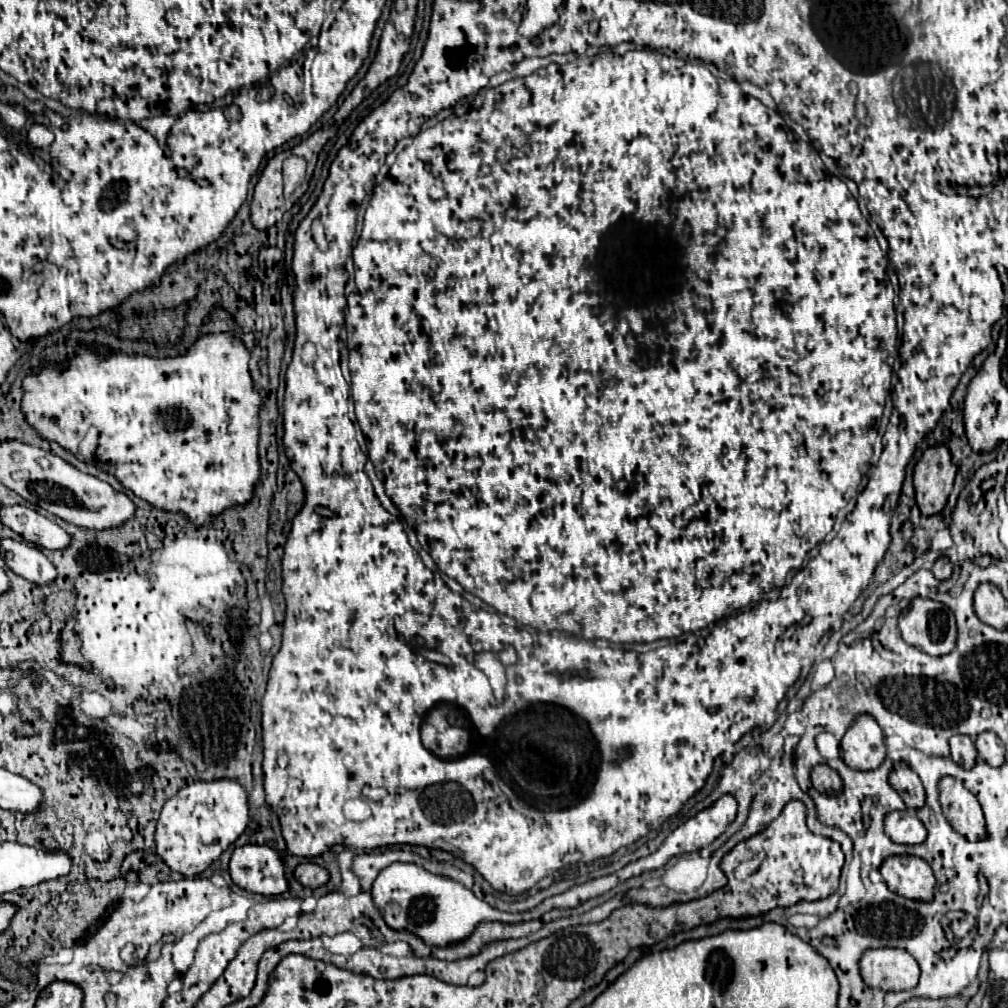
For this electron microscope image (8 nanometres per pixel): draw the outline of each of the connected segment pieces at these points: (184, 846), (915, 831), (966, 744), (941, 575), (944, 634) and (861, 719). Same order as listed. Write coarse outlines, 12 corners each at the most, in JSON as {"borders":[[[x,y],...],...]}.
{"borders":[[[234,778],[194,782],[156,826],[160,858],[186,878],[250,822]],[[908,810],[884,818],[886,834],[898,844],[926,840],[924,824]],[[970,736],[950,738],[952,760],[970,770],[976,746]],[[938,558],[932,572],[938,580],[946,580],[952,574],[948,558]],[[916,596],[898,616],[906,644],[930,656],[956,646],[954,612]],[[870,714],[846,730],[842,760],[874,770],[886,756],[884,734]]]}

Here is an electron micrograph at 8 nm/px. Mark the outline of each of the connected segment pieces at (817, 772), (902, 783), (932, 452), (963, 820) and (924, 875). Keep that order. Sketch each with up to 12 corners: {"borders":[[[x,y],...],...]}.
{"borders":[[[828,764],[812,770],[812,784],[820,794],[838,796],[842,780]],[[904,762],[894,764],[890,786],[908,808],[924,804],[918,774]],[[944,444],[924,450],[914,466],[915,499],[938,514],[956,470]],[[962,780],[938,784],[942,812],[968,840],[984,838],[982,808]],[[888,856],[880,874],[894,894],[932,900],[936,878],[918,856]]]}

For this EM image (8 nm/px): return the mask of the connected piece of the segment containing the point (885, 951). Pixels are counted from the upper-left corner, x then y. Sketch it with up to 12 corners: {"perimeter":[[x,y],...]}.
{"perimeter":[[872,948],[860,974],[870,988],[910,990],[920,966],[904,948]]}

